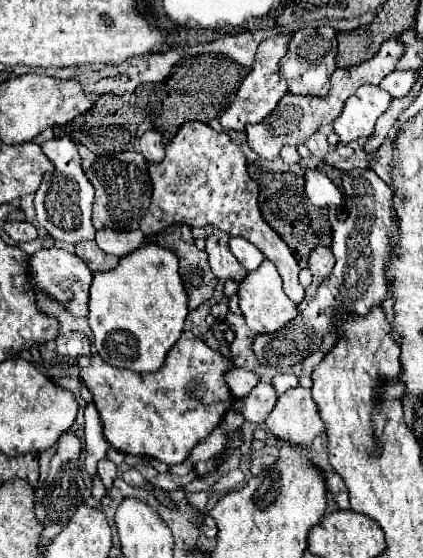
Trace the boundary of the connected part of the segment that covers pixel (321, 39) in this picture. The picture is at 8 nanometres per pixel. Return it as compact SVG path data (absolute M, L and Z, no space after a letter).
M303 27L289 45L287 57L281 61L281 77L289 83L291 93L325 93L331 73L337 69L337 33L333 27Z

